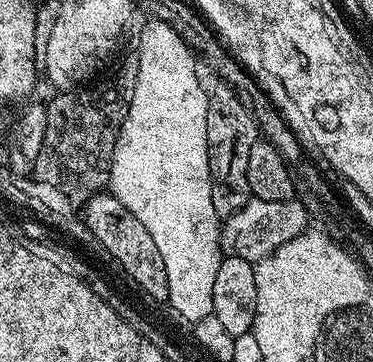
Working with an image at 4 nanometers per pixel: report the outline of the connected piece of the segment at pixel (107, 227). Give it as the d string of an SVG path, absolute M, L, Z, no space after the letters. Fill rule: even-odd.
M112 193L94 194L83 207L83 223L94 237L98 247L102 246L119 265L125 269L125 274L146 294L155 301L164 303L169 297L167 288L167 268L163 265L163 256L155 240L151 240L151 232L123 208L123 204Z

